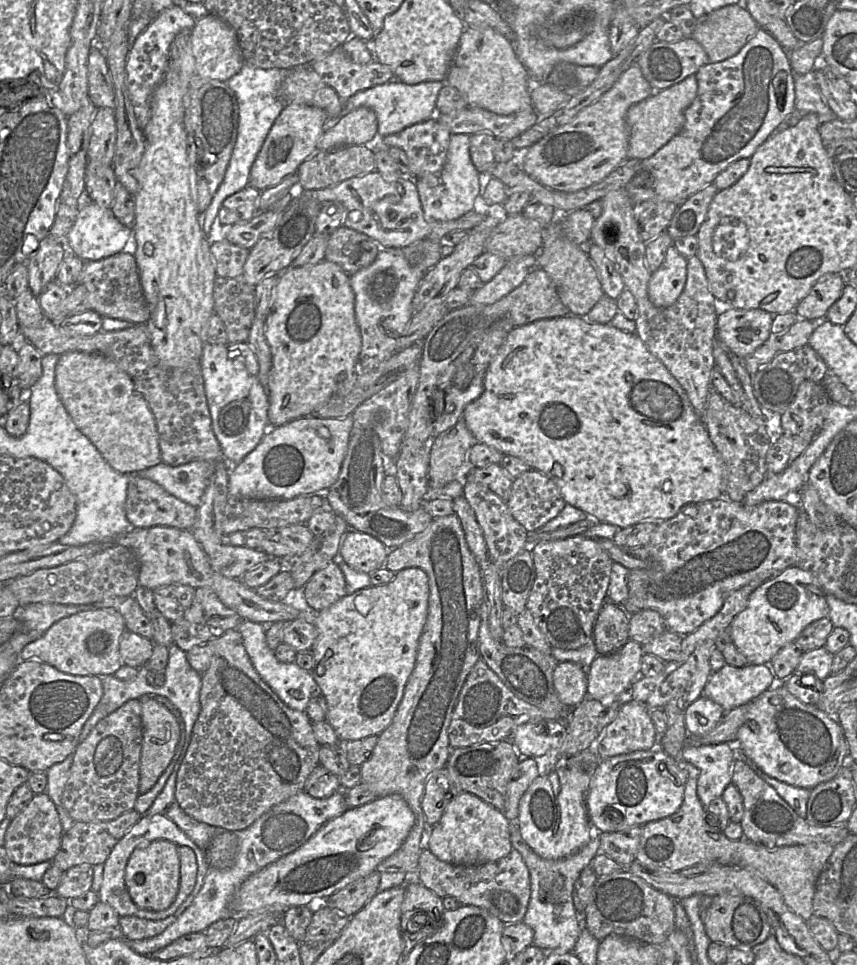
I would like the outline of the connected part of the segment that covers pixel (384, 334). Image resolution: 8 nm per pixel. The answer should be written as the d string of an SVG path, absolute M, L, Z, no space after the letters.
M382 248L371 265L350 276L362 339L359 372L369 372L398 353L398 341L414 315L412 302L424 274L408 263L401 248Z

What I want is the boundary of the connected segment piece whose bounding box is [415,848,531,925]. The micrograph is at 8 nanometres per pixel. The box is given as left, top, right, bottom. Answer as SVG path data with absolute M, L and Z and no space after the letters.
M423 848L415 878L440 898L453 897L461 905L486 910L504 925L523 922L530 902L530 873L516 849L512 849L506 857L495 862L462 866L443 862L428 848Z

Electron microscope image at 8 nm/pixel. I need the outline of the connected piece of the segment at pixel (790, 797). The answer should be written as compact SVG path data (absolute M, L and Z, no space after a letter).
M739 754L738 759L744 761L761 779L772 786L800 817L806 817L807 802L811 789L793 786L770 777L745 754Z

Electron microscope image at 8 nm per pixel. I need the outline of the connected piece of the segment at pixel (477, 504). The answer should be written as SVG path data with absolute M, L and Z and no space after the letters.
M464 479L462 495L473 509L476 520L482 529L487 546L488 560L502 571L505 564L520 550L529 547L529 533L514 519L506 502L484 484Z

